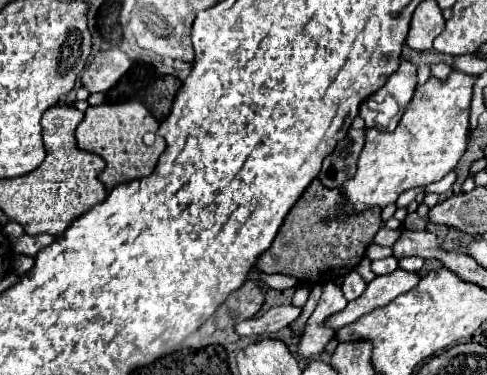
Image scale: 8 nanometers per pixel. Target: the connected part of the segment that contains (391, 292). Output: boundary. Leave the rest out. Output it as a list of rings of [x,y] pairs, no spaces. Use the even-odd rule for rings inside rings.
[[[396,268],[390,274],[384,276],[376,276],[364,290],[364,294],[352,302],[348,302],[348,306],[342,312],[332,314],[330,318],[324,320],[324,324],[332,330],[338,330],[346,324],[352,324],[354,320],[358,320],[360,316],[364,316],[366,312],[370,312],[372,308],[384,306],[390,300],[394,300],[396,296],[412,290],[418,284],[420,276],[416,272],[406,272],[402,268]]]

